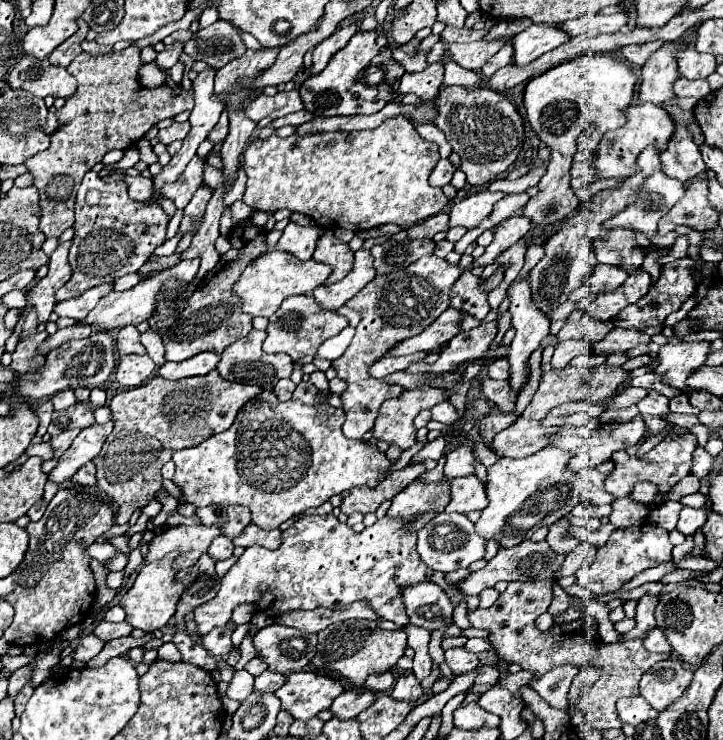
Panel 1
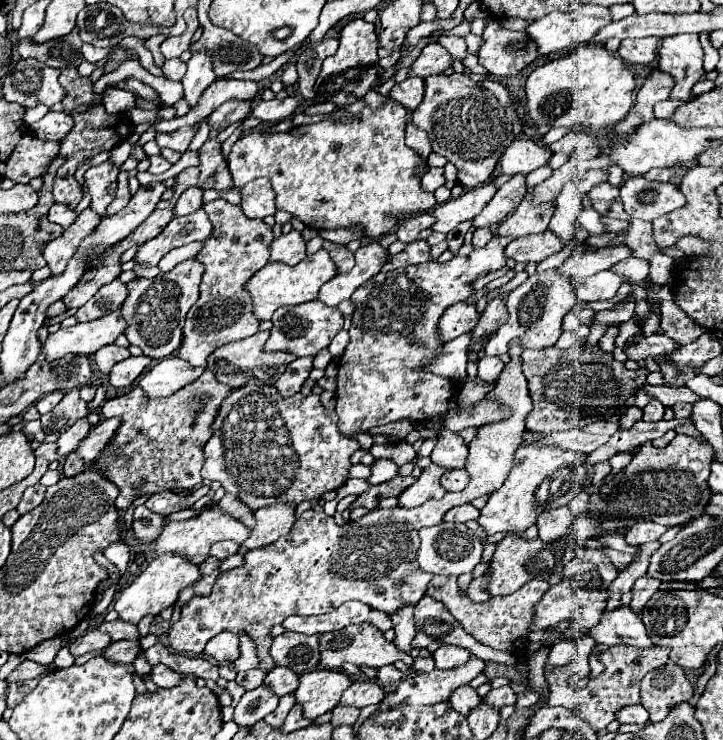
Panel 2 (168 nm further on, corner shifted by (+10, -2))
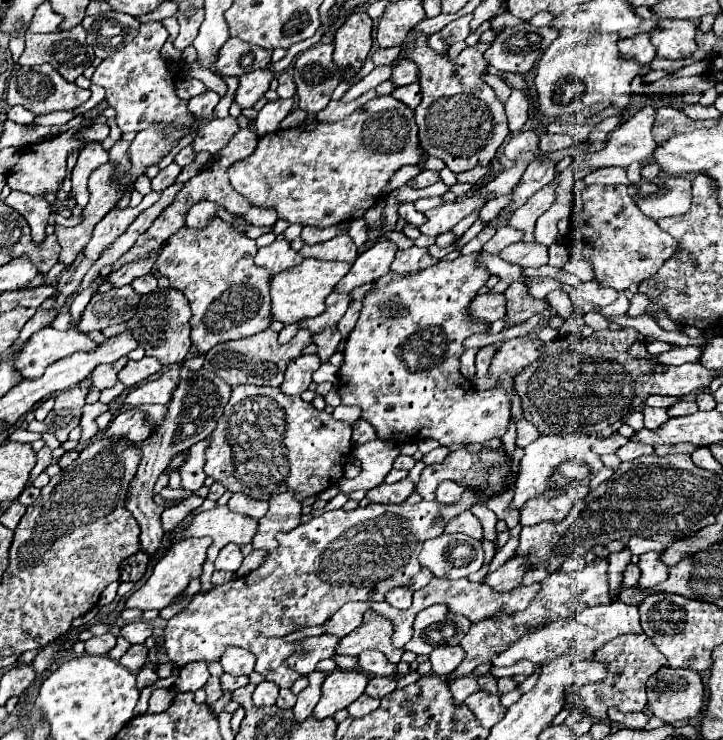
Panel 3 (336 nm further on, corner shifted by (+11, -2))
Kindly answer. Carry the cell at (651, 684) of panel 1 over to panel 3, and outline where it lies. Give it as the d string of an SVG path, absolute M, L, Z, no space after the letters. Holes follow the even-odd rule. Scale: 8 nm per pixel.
M664 666L648 678L648 710L668 724L696 718L702 706L704 686L698 672Z

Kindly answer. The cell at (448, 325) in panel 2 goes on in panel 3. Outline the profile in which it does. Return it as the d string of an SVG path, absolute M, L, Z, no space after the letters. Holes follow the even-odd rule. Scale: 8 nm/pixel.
M480 294L474 298L470 314L474 320L494 322L506 316L506 298L504 294Z

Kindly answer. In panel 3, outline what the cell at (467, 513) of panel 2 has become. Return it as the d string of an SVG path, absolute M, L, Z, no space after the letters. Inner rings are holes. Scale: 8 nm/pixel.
M470 510L458 514L458 516L446 526L444 532L446 532L446 534L462 532L462 534L468 534L468 536L472 536L472 538L476 538L476 540L482 540L482 526L480 526L480 520L478 520Z

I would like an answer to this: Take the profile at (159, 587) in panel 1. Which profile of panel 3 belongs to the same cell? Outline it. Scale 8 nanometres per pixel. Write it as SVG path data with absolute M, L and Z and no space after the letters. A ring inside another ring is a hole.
M208 536L206 538L184 538L184 540L174 542L170 546L170 550L164 554L164 558L154 566L152 576L146 580L146 584L128 598L126 608L140 608L140 610L156 608L156 610L162 610L168 604L172 604L172 600L182 590L186 590L186 586L192 578L200 578L202 564L206 560L206 550L208 550L210 544L212 544L212 538L208 538Z

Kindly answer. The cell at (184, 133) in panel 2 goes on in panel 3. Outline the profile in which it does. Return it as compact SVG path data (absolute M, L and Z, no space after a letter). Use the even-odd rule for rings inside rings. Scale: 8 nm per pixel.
M228 116L228 118L222 118L222 120L212 120L212 122L206 122L198 134L194 136L194 150L196 152L210 152L210 154L216 154L218 150L222 150L230 140L232 136L238 132L238 122L236 118Z

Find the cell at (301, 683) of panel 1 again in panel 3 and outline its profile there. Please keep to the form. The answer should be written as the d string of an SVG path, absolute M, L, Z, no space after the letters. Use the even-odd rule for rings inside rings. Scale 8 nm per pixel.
M360 670L330 672L322 684L322 698L314 708L314 716L318 720L324 720L328 716L334 716L338 710L348 708L364 694L368 680L370 676Z

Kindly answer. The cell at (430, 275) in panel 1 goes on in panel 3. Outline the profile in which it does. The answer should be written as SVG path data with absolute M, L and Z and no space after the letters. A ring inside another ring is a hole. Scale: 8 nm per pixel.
M476 254L458 256L450 262L440 260L432 268L408 276L388 272L386 280L390 282L386 286L376 286L366 294L360 318L346 340L338 392L342 404L362 408L362 418L374 426L378 440L404 444L418 442L420 438L434 438L442 446L462 446L502 438L506 432L512 408L508 394L500 388L480 392L458 370L464 352L462 342L468 336L488 332L490 328L488 322L476 322L468 314L470 302L490 278L488 270L476 270L476 266L472 266L472 258L476 258Z

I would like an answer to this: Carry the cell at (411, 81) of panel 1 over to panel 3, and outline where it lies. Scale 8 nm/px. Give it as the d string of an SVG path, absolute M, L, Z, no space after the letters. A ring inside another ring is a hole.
M414 82L414 84L408 84L408 86L400 86L400 88L394 88L392 96L396 100L400 100L402 104L410 106L410 108L416 108L420 104L420 86Z

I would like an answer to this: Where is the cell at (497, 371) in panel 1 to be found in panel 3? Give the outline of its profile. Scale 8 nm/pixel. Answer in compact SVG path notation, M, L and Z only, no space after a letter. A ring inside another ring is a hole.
M486 346L486 348L480 348L480 352L476 354L476 376L486 376L488 374L488 366L492 362L496 354L496 346Z

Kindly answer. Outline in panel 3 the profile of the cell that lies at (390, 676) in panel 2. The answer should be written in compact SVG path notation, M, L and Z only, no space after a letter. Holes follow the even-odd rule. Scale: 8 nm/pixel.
M364 650L358 656L358 666L368 676L396 676L396 666L390 664L380 650Z

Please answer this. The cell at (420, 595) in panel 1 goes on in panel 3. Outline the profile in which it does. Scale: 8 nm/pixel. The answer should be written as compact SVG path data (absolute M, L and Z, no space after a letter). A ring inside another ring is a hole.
M434 604L416 614L414 634L404 650L414 654L430 654L442 644L460 644L464 634L470 630L468 618L452 614L444 604Z

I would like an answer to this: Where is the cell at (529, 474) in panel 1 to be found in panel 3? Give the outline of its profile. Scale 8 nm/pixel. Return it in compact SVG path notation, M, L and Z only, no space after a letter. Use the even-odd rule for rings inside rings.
M552 434L552 436L540 436L530 446L526 446L524 458L520 462L520 474L516 478L512 508L520 510L526 500L536 498L538 494L548 494L552 498L556 494L562 494L570 484L592 476L590 462L602 462L600 456L592 452L594 442L598 442L598 436L580 436L580 434L556 436Z

